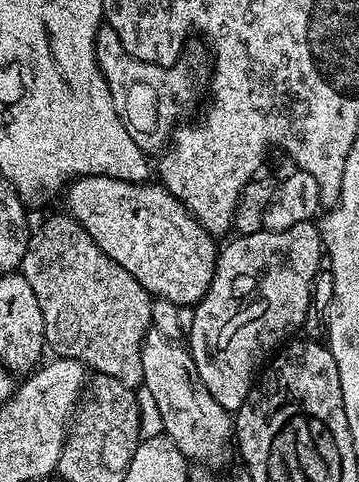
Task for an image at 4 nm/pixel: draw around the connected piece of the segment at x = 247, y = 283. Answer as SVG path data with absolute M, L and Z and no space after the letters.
M315 221L294 224L285 230L265 228L233 239L225 250L223 247L219 251L210 288L206 296L196 303L193 326L186 331L186 345L198 368L204 390L229 412L240 409L273 351L285 340L291 339L295 330L303 327L308 309L314 305L316 275L322 269L320 228Z

